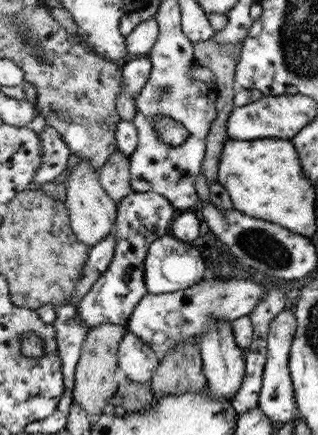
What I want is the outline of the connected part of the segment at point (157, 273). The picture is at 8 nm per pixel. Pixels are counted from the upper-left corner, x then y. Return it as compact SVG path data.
M163 236L154 241L145 259L145 282L149 294L165 294L193 287L202 282L204 260L196 246L172 236Z

